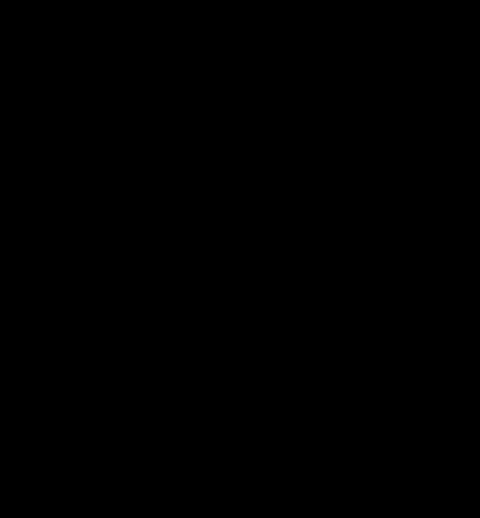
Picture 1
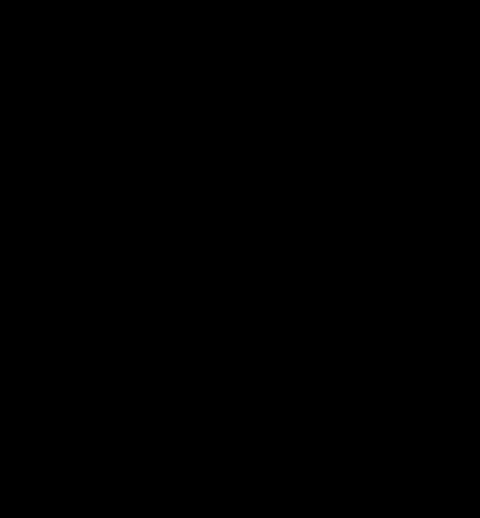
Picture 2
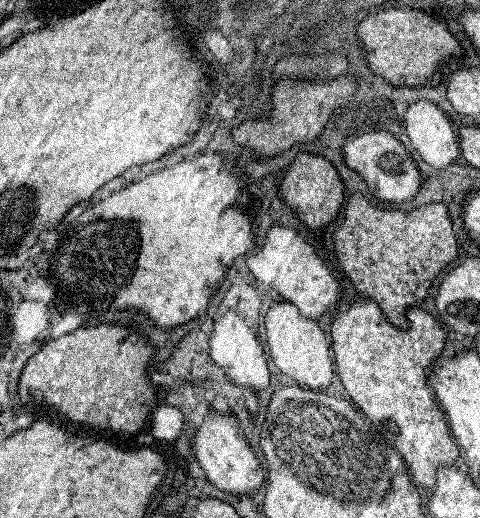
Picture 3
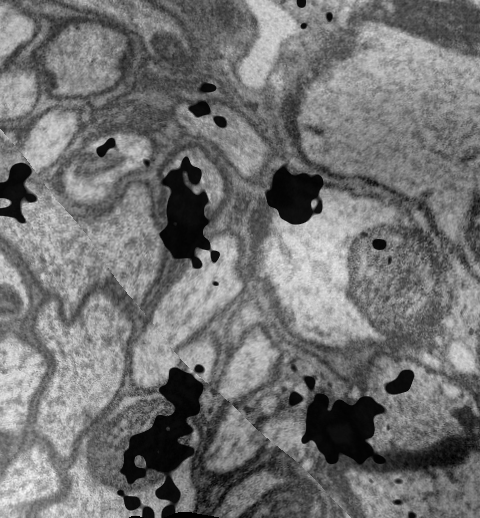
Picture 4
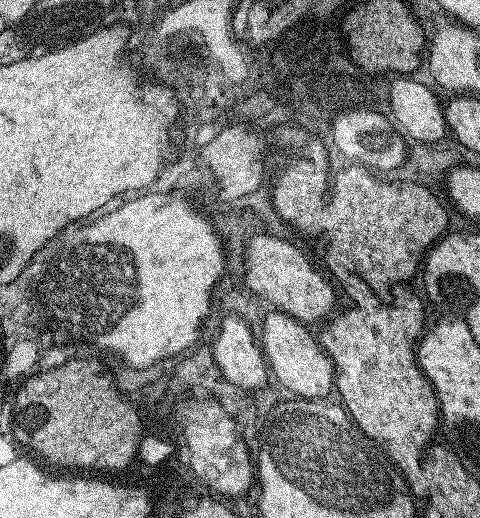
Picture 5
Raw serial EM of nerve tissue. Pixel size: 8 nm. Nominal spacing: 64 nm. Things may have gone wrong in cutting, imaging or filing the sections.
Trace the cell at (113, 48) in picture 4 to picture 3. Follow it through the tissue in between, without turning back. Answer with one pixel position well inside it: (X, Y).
(403, 45)

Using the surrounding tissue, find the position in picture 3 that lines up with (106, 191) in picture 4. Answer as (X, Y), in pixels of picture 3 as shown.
(380, 188)

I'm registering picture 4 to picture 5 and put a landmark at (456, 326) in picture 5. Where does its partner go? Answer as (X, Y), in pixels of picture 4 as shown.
(10, 335)

